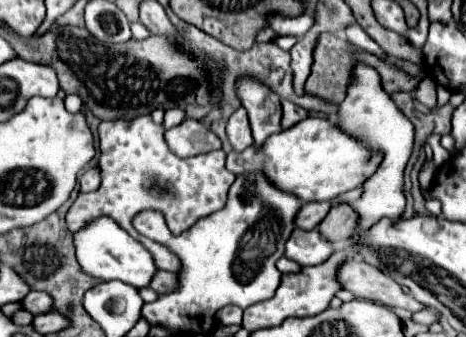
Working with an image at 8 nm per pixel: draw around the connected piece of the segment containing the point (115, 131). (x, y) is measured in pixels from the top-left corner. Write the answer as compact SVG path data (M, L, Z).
M149 115L135 117L131 121L115 119L99 123L99 171L101 171L101 187L93 193L79 193L79 197L69 207L65 221L71 233L79 231L87 221L109 215L115 219L133 239L137 239L147 251L151 251L155 267L165 271L179 271L179 259L175 259L163 245L139 235L131 221L143 209L159 209L163 211L167 225L173 235L183 233L195 223L195 219L219 211L225 207L227 191L235 181L235 175L225 169L225 153L211 151L205 155L197 155L191 159L175 157L165 139L163 127L155 125Z

